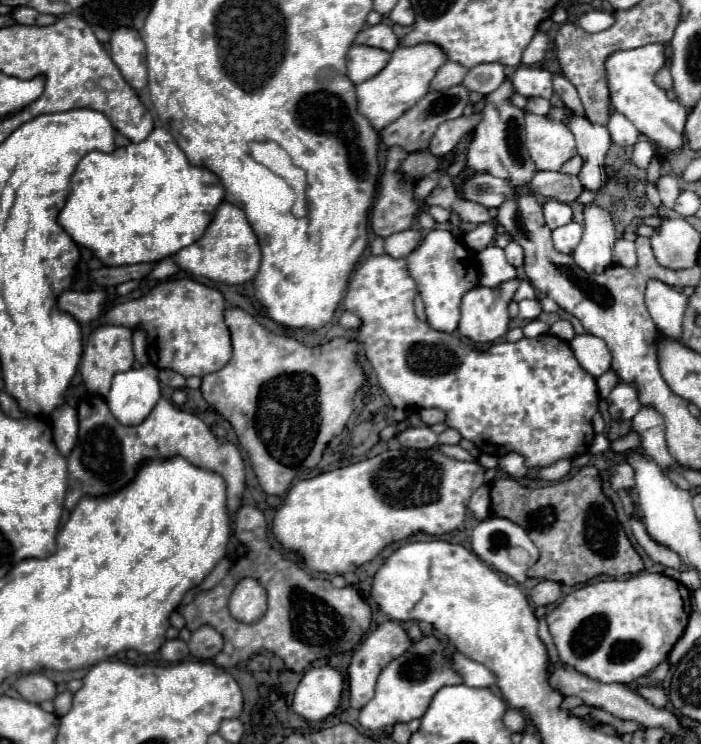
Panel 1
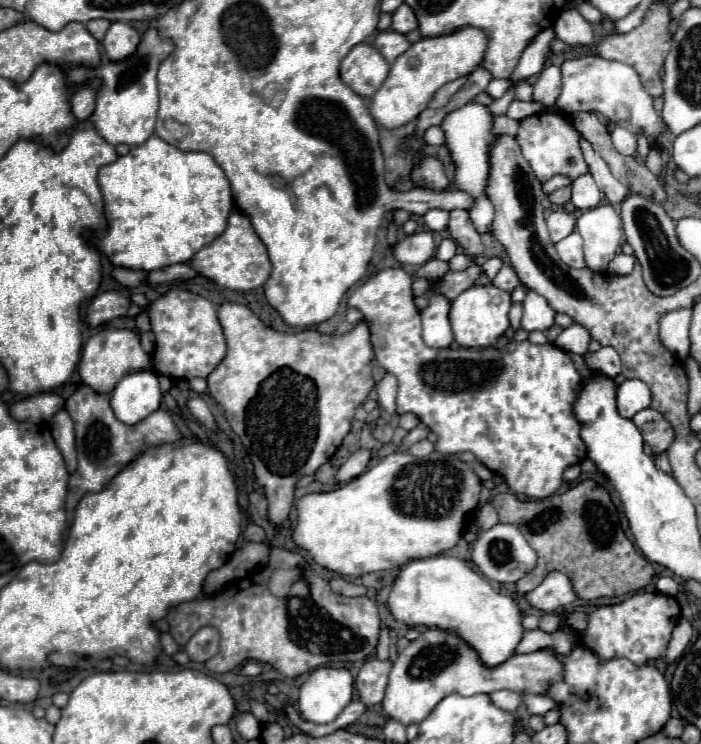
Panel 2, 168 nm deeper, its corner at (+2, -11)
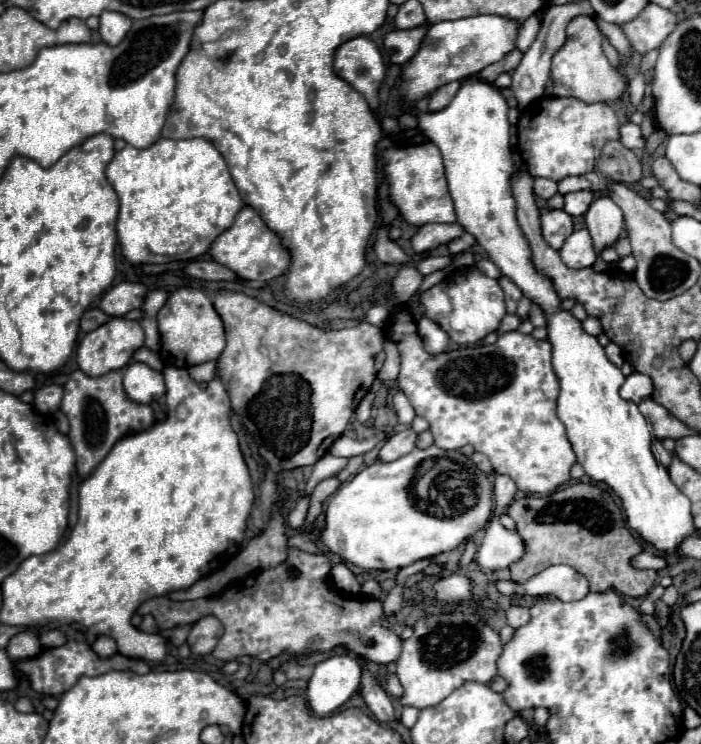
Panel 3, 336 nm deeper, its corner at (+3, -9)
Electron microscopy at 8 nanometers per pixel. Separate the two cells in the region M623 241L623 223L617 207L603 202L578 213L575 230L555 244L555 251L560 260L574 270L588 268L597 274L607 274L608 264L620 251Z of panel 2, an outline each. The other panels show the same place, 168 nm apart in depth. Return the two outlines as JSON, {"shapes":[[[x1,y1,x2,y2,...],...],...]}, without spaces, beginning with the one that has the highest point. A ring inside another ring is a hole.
{"shapes":[[[603,202,578,213,575,231,583,240,585,268,607,274,608,264,624,241,623,223,617,207]],[[575,230,568,237,555,244,555,251,568,267,575,269,585,268,583,257,583,240]]]}

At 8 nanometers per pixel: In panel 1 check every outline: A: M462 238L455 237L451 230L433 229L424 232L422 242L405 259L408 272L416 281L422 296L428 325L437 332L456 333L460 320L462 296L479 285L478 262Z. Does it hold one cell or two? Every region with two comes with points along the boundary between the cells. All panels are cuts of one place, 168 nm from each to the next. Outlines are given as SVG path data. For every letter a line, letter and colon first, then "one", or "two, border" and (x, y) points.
A: one

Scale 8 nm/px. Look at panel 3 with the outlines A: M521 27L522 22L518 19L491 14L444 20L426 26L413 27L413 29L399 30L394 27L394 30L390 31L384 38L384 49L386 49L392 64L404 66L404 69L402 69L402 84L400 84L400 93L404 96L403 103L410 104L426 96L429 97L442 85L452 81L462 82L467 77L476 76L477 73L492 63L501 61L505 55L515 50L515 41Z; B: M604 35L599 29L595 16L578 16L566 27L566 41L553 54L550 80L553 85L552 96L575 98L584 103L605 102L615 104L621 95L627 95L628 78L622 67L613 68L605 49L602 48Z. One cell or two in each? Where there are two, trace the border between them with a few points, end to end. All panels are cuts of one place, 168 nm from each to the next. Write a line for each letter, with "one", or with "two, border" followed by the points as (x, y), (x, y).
A: two, border (428, 25), (416, 53), (403, 65)
B: one

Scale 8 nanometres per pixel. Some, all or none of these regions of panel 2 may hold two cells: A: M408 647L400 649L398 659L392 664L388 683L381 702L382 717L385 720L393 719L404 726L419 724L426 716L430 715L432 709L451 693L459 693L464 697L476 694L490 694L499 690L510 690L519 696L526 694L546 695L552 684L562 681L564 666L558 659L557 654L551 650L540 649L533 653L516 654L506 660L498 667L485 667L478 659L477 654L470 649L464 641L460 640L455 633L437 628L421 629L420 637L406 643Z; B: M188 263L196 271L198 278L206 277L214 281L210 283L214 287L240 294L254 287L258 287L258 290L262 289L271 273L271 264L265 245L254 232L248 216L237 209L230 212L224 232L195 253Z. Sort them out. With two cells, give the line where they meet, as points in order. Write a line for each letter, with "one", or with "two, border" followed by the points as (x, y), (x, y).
A: one
B: one

